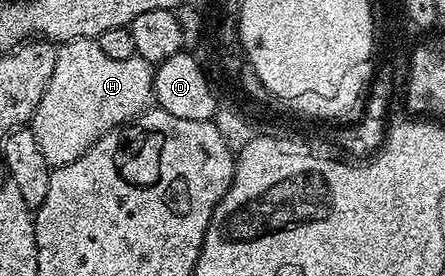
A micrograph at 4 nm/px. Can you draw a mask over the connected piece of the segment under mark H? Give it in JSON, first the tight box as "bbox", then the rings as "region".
{"bbox":[30,38,155,169],"region":[[[80,38],[60,43],[57,48],[57,66],[37,110],[30,122],[33,138],[37,138],[39,152],[45,154],[45,162],[52,169],[65,166],[69,162],[77,162],[81,154],[91,149],[106,132],[118,128],[143,115],[152,107],[155,94],[155,68],[139,56],[132,55],[122,60],[109,58],[104,54],[98,39]]]}

